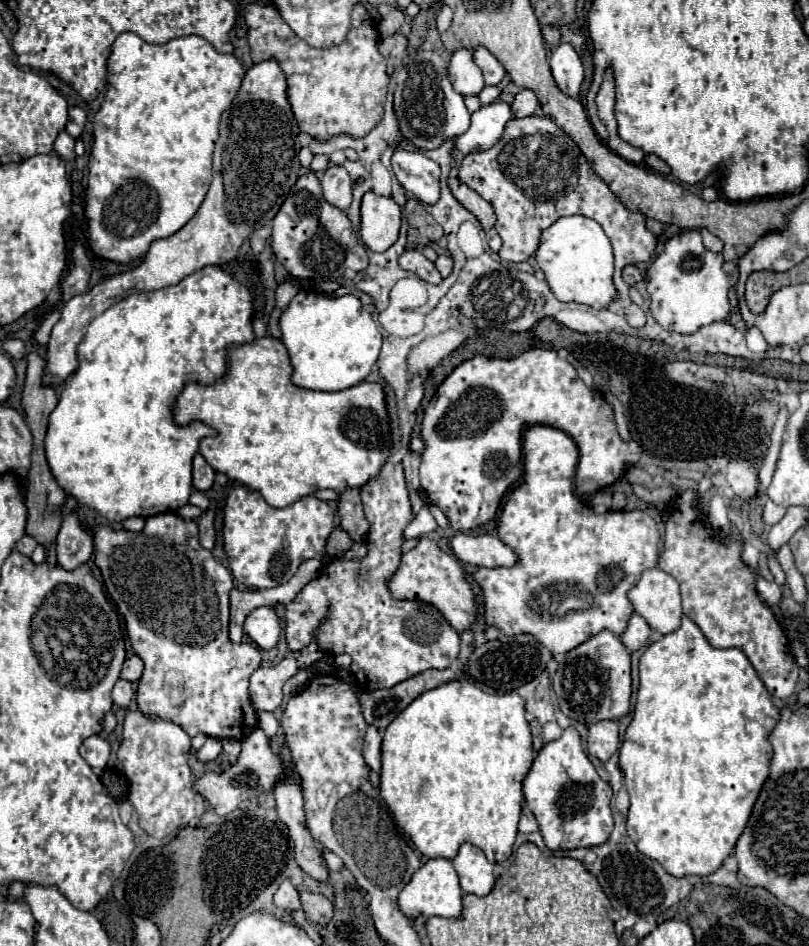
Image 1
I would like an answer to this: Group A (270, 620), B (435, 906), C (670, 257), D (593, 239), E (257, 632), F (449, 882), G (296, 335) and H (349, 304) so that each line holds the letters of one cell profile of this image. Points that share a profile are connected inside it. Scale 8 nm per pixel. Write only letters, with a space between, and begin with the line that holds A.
A E
B F
C
D
G H

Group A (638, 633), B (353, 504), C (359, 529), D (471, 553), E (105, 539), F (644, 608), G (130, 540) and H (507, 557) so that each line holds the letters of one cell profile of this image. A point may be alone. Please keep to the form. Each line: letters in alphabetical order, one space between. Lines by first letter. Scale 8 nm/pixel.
A
B C
D H
E G
F

